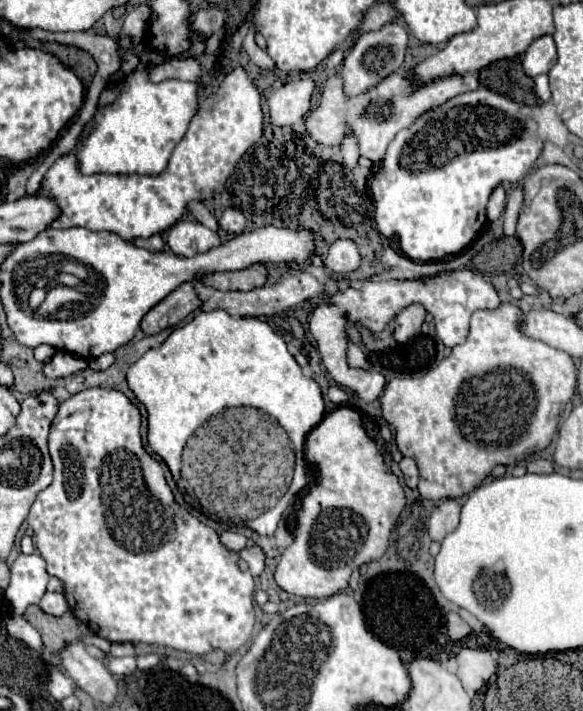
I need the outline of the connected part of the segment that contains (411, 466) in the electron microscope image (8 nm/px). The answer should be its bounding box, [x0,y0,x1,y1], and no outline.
[400,457,418,489]

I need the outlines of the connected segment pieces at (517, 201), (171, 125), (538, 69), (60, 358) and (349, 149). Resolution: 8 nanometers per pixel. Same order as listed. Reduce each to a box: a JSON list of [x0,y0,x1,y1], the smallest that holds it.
[[504,187,524,237],[78,69,196,173],[522,35,558,77],[44,351,88,377],[340,129,360,167]]

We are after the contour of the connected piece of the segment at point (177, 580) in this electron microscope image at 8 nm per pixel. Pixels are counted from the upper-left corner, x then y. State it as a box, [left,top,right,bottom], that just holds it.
[28,387,264,655]

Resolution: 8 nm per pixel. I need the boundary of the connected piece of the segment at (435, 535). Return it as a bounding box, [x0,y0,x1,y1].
[428,499,460,543]

